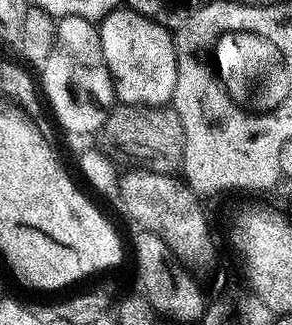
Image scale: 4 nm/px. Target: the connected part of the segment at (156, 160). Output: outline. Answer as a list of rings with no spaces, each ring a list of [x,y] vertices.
[[[119,105],[107,113],[101,129],[101,145],[107,151],[123,154],[130,164],[157,174],[174,174],[181,162],[182,136],[174,113],[157,106]]]

